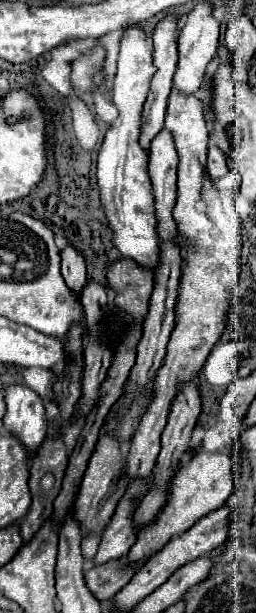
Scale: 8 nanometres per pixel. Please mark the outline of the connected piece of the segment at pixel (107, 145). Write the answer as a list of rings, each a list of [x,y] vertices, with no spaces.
[[[128,24],[122,34],[120,42],[120,56],[118,56],[118,72],[114,80],[114,104],[120,112],[116,122],[106,132],[98,154],[98,188],[100,200],[104,206],[104,214],[108,224],[114,232],[112,244],[120,250],[122,256],[130,260],[138,260],[138,264],[150,264],[154,272],[160,264],[160,242],[156,230],[156,212],[154,212],[154,194],[148,174],[148,152],[142,152],[138,144],[138,132],[142,126],[142,108],[146,96],[150,92],[150,80],[154,76],[154,50],[150,46],[148,34],[140,24]]]

